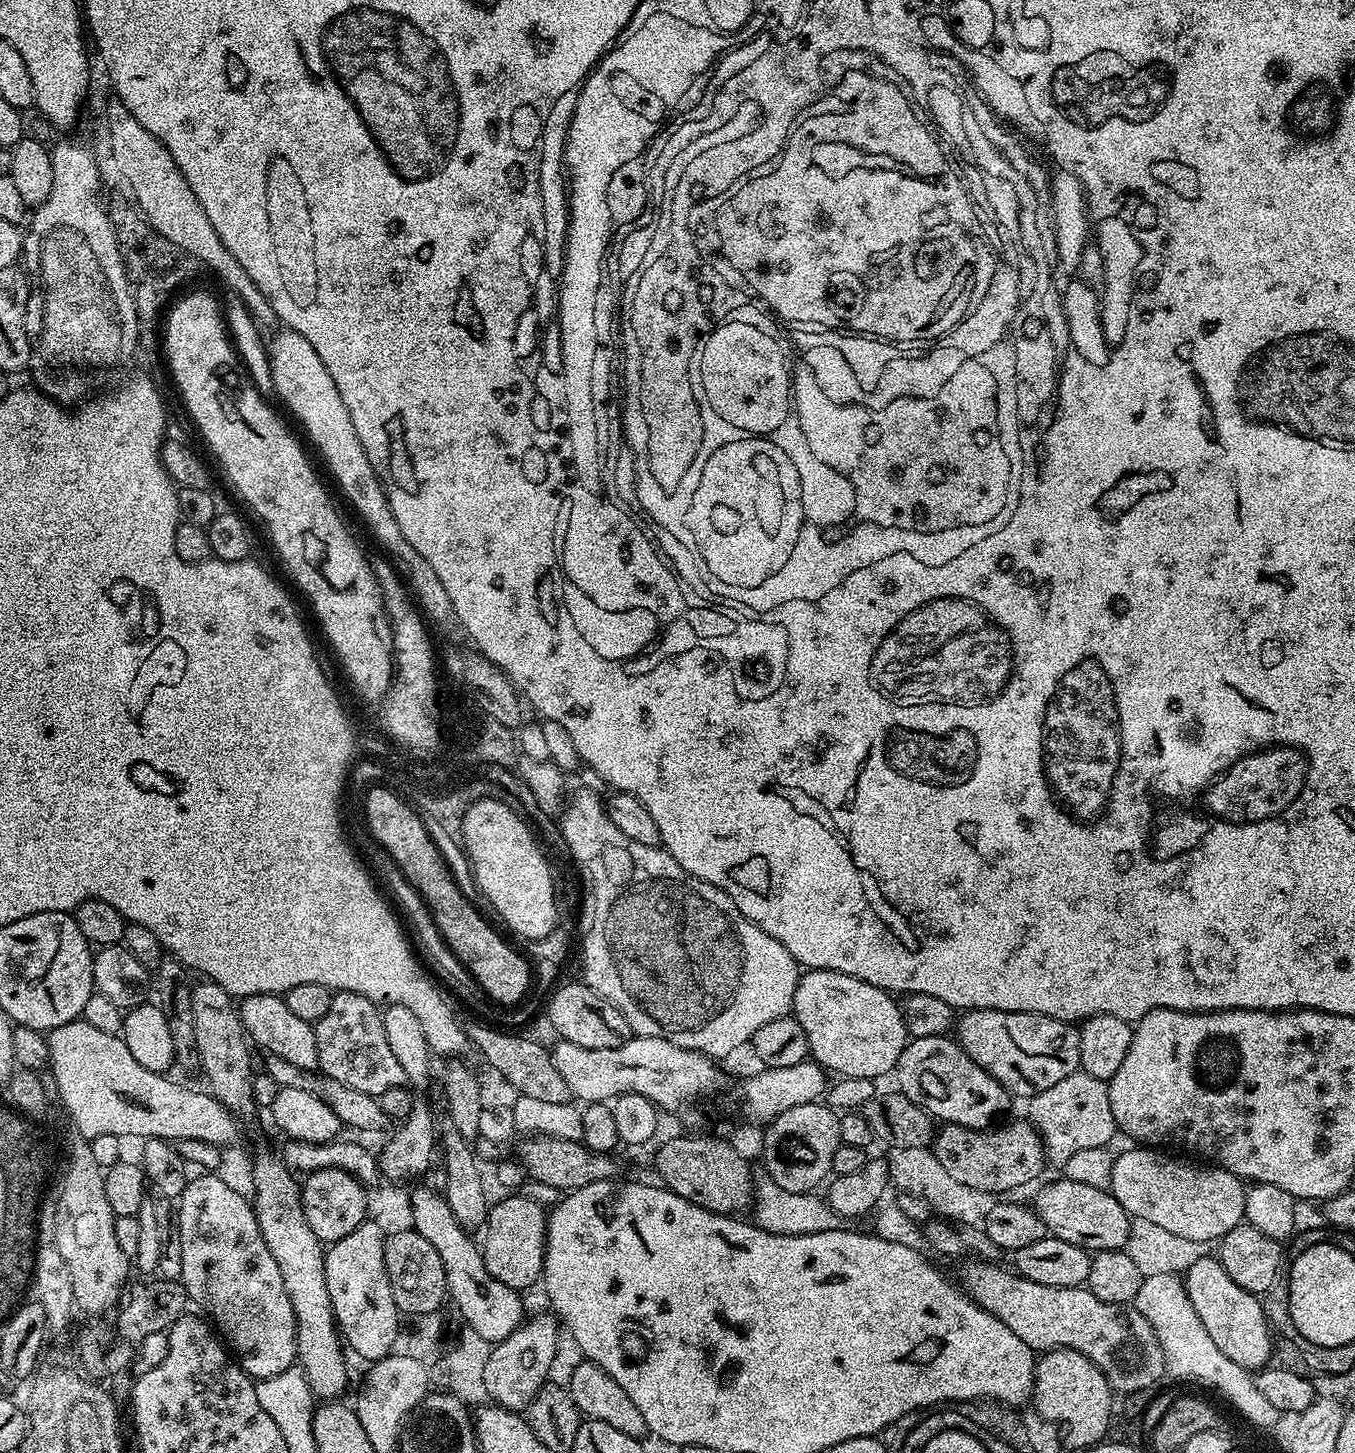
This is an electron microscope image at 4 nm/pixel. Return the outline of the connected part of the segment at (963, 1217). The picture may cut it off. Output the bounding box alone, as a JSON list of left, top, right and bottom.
[889,1147,996,1225]

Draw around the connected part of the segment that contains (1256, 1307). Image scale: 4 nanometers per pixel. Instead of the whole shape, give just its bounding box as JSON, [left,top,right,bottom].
[1182,1254,1274,1370]

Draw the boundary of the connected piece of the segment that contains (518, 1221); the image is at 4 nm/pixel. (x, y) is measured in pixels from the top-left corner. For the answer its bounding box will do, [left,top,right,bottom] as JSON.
[482,1194,548,1290]

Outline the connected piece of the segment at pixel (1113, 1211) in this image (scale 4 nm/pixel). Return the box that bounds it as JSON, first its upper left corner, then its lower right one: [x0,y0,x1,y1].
[1034,1178,1130,1254]

